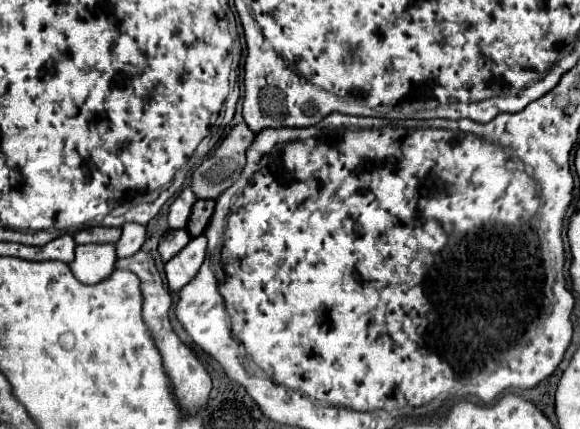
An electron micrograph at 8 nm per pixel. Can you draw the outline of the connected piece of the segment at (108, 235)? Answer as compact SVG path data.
M87 227L75 235L75 243L117 243L121 237L119 227Z

